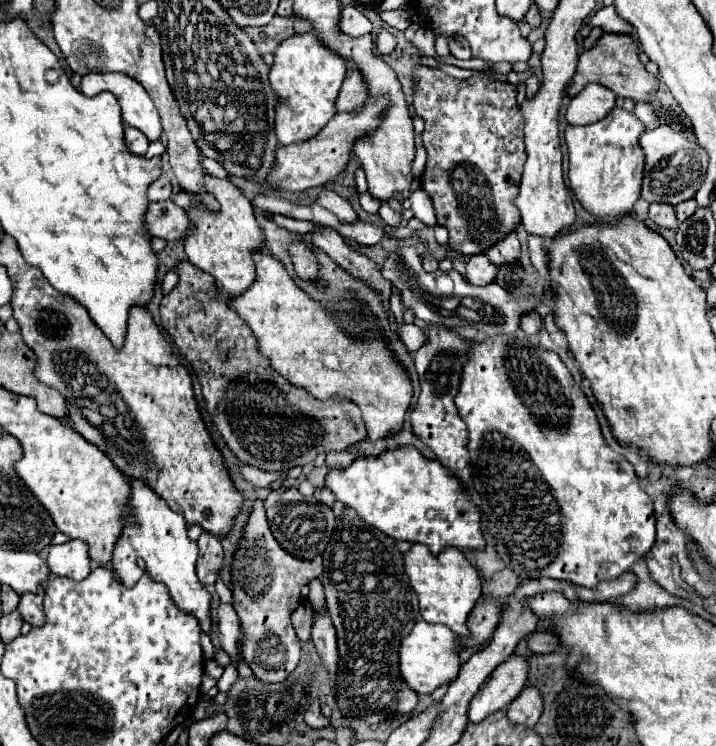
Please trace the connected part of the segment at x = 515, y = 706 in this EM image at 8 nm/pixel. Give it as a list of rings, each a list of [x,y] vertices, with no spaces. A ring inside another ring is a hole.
[[[534,687],[522,689],[522,693],[510,703],[506,709],[506,717],[512,725],[522,725],[522,727],[534,727],[542,711],[542,699],[540,693]]]

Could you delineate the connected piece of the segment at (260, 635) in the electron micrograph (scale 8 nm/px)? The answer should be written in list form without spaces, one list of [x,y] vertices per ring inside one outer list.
[[[256,499],[254,505],[252,505],[252,511],[248,515],[248,521],[242,529],[242,539],[238,541],[238,549],[234,553],[234,559],[232,559],[232,569],[230,569],[230,575],[232,575],[232,605],[238,613],[238,619],[240,619],[240,629],[242,629],[242,655],[246,659],[246,663],[254,663],[254,675],[264,681],[264,683],[280,683],[284,681],[298,665],[300,661],[300,641],[298,641],[298,635],[292,627],[292,613],[300,607],[300,591],[304,585],[308,585],[312,579],[320,577],[324,573],[324,559],[322,555],[316,555],[314,559],[306,561],[306,559],[298,559],[298,557],[292,557],[290,553],[286,553],[278,541],[274,539],[270,527],[268,527],[268,521],[266,521],[266,511],[262,507],[262,501]]]

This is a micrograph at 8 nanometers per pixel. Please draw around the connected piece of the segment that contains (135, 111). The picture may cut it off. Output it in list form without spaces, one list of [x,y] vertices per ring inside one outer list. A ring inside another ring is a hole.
[[[90,73],[82,77],[80,91],[88,97],[100,91],[110,91],[116,95],[122,107],[124,123],[138,127],[148,141],[158,141],[162,135],[162,123],[158,111],[144,91],[144,87],[124,73]]]

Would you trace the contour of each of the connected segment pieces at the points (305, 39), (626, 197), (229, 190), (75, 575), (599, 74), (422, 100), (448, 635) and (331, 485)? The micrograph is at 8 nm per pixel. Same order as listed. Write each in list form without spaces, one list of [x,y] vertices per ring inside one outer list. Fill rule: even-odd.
[[[314,33],[292,35],[284,39],[270,67],[270,87],[278,97],[276,103],[276,137],[282,145],[292,145],[316,135],[336,113],[334,101],[346,75],[346,63],[336,53],[318,43]]]
[[[620,107],[612,109],[604,119],[596,121],[594,125],[584,125],[584,127],[566,127],[566,145],[568,145],[568,155],[570,155],[570,187],[578,201],[596,217],[622,217],[624,213],[632,213],[632,207],[640,195],[640,185],[642,185],[642,171],[644,171],[644,153],[638,145],[638,137],[644,131],[642,121],[634,115],[628,113]]]
[[[204,171],[204,185],[206,185],[206,191],[218,199],[220,211],[210,211],[200,201],[200,195],[192,195],[194,205],[186,211],[190,219],[190,229],[188,229],[188,235],[182,239],[184,251],[188,261],[196,265],[198,269],[210,273],[228,295],[240,295],[252,285],[256,277],[252,251],[264,247],[264,237],[254,219],[252,205],[230,179],[218,179],[210,175],[208,171]]]
[[[72,539],[64,545],[50,545],[50,553],[46,561],[54,575],[64,575],[76,581],[86,579],[88,573],[92,571],[88,545],[80,539]]]
[[[604,33],[594,47],[584,49],[578,59],[576,79],[572,83],[572,91],[568,91],[570,97],[580,93],[588,83],[600,83],[608,89],[612,89],[618,97],[630,97],[634,101],[648,103],[654,99],[660,89],[660,79],[656,75],[650,75],[642,65],[638,57],[638,43],[632,35],[618,35],[618,33]]]
[[[416,65],[414,67],[414,109],[424,121],[422,145],[428,161],[422,175],[422,189],[432,199],[438,225],[444,225],[450,233],[450,249],[462,255],[484,253],[502,235],[514,231],[520,223],[520,211],[516,207],[520,177],[524,169],[524,127],[520,127],[520,109],[516,103],[516,85],[506,81],[494,81],[484,75],[468,79],[454,79],[438,67]]]
[[[418,621],[410,635],[406,635],[400,643],[400,673],[408,687],[416,693],[430,693],[438,685],[452,681],[458,675],[460,659],[458,659],[458,635],[452,633],[444,625],[430,625],[426,621]]]
[[[396,447],[384,451],[376,457],[356,457],[350,467],[346,469],[330,469],[326,475],[324,485],[332,491],[332,495],[344,503],[346,507],[354,509],[366,523],[380,529],[392,539],[402,539],[410,543],[424,543],[436,555],[444,547],[458,547],[458,549],[480,549],[484,547],[484,537],[480,535],[480,513],[470,503],[470,499],[460,491],[460,485],[436,459],[426,459],[416,447]],[[434,509],[436,517],[428,519],[426,511]]]

